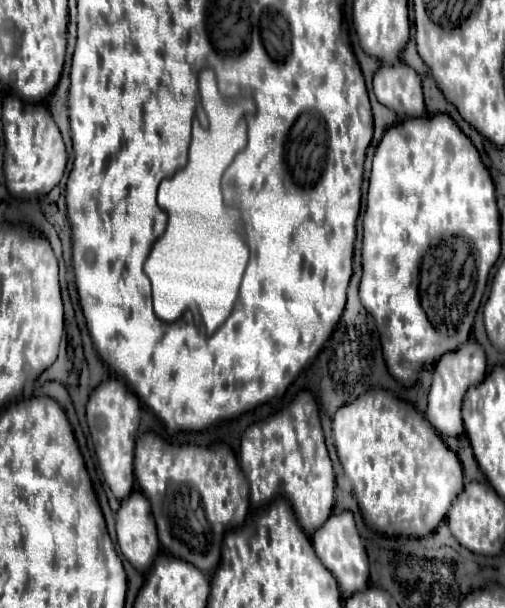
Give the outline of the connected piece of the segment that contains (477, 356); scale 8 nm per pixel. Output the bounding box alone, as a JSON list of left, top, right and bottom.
[427,338,485,436]

